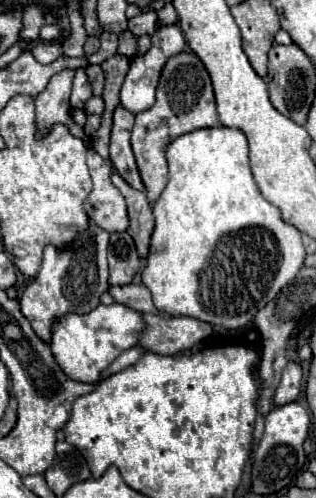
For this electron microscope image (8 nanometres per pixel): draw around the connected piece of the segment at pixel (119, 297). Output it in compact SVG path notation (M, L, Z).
M129 283L129 285L111 285L109 287L109 295L117 303L129 305L133 309L141 309L143 313L159 313L153 307L151 293L149 293L149 289L145 285L135 285L135 283Z

